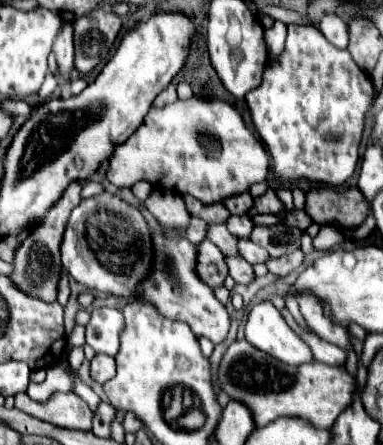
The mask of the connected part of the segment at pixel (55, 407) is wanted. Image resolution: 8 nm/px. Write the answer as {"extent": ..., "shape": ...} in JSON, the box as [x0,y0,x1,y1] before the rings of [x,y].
{"extent":[16,393,92,429],"shape":[[[26,393],[16,395],[16,409],[48,421],[52,425],[68,427],[68,429],[90,429],[92,427],[92,411],[90,407],[74,393],[54,393],[46,403],[32,401]]]}

